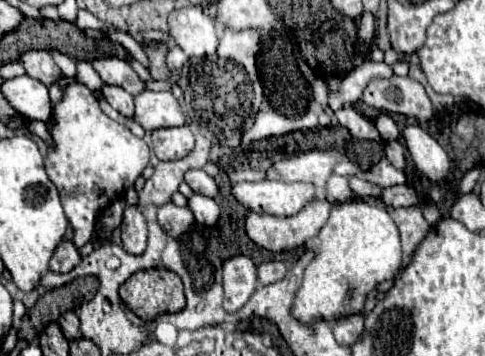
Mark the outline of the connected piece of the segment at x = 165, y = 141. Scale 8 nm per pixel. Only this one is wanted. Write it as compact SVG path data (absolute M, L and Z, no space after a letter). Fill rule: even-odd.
M160 128L152 132L154 154L158 160L178 160L194 150L194 134L190 128Z

